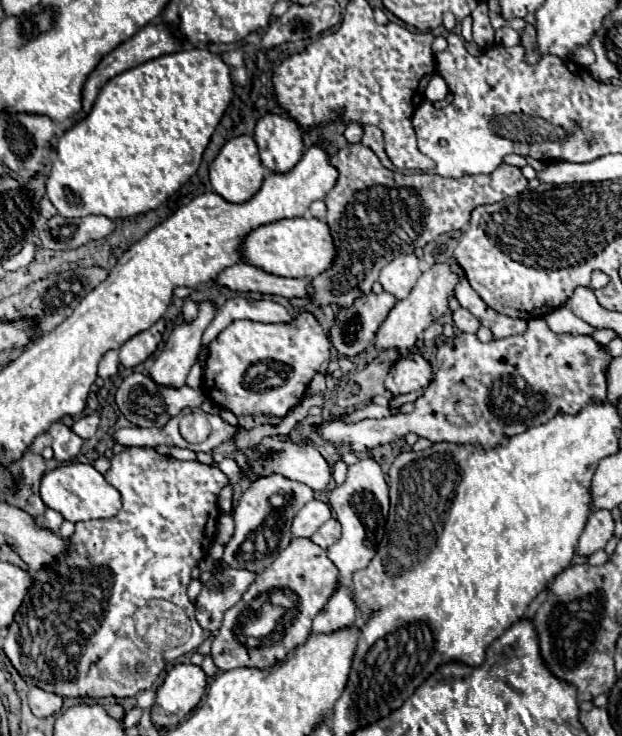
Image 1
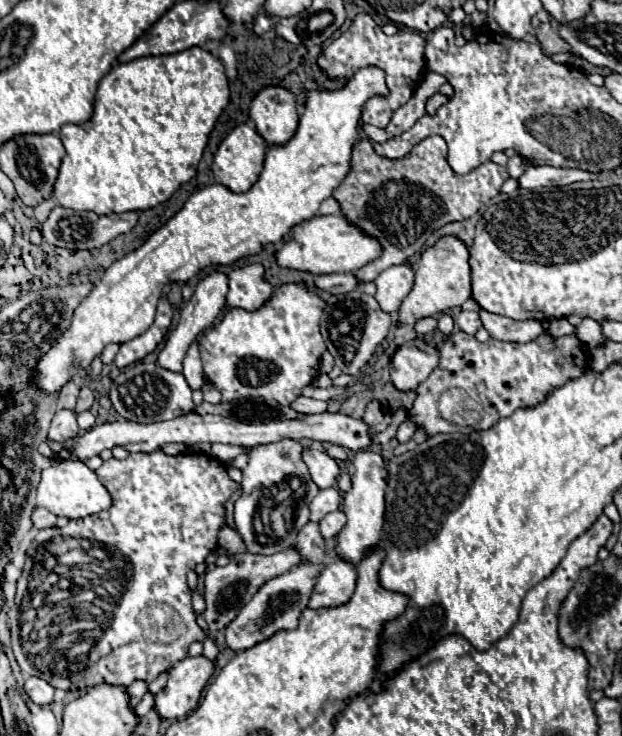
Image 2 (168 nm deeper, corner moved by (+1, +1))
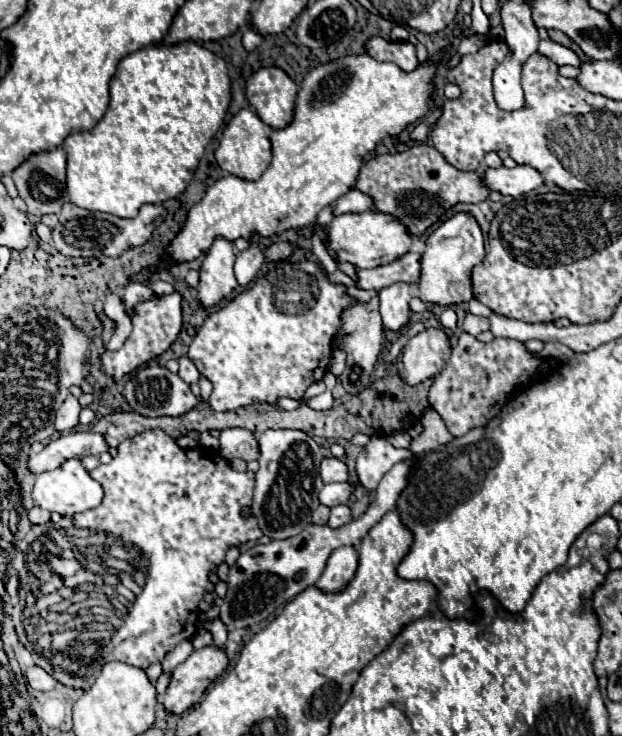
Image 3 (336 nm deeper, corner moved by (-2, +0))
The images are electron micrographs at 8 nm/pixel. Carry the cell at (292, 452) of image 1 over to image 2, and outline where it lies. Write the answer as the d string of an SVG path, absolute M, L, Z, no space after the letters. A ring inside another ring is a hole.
M304 450L304 462L310 468L312 480L318 488L330 488L336 484L340 468L334 458L330 458L324 450Z

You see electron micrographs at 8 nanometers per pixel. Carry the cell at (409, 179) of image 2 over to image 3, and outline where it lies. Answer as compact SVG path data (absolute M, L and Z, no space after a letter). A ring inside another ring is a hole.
M417 143L403 153L373 155L363 163L355 189L369 195L377 211L401 221L411 237L421 237L431 225L441 221L457 203L481 203L489 199L491 189L483 181L483 171L455 169L433 145Z

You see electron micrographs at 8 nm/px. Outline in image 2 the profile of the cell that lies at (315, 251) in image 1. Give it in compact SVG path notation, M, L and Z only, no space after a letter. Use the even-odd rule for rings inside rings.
M314 216L292 228L290 242L284 242L276 252L276 260L284 268L306 270L314 274L334 274L334 272L356 272L364 264L376 260L380 256L380 244L376 244L374 236L360 232L360 228L352 228L344 216Z

